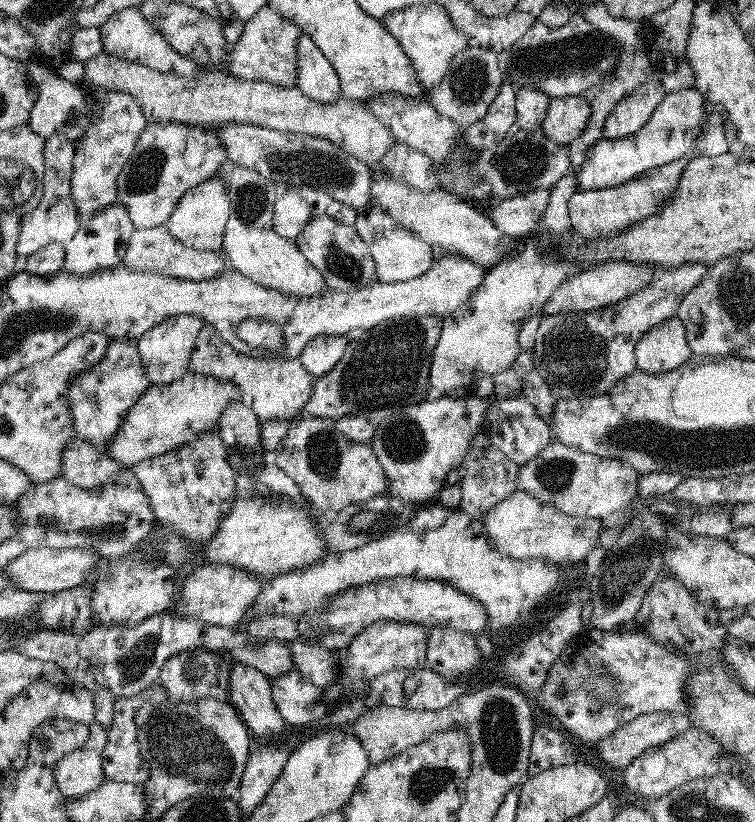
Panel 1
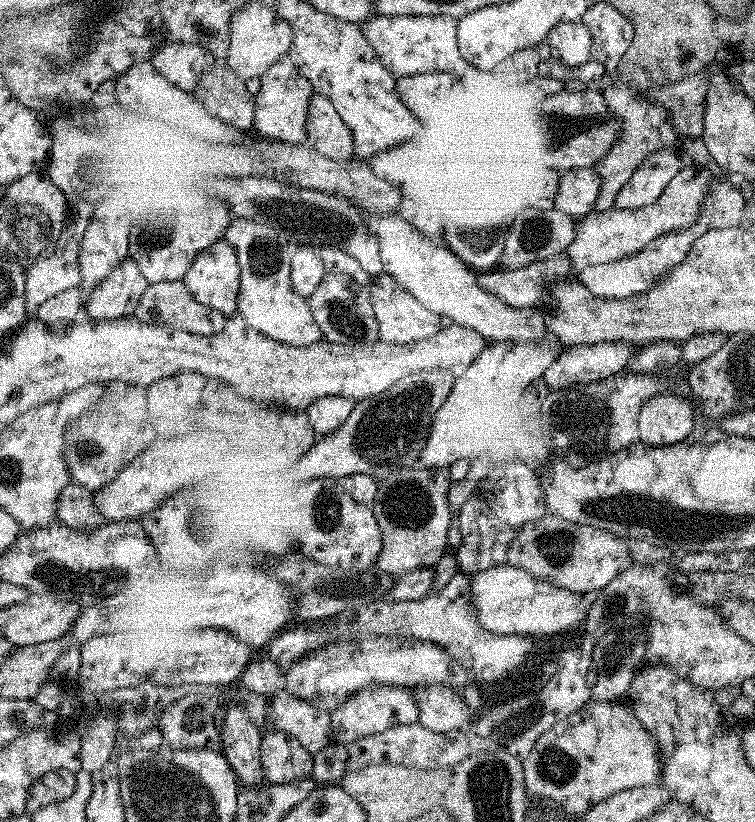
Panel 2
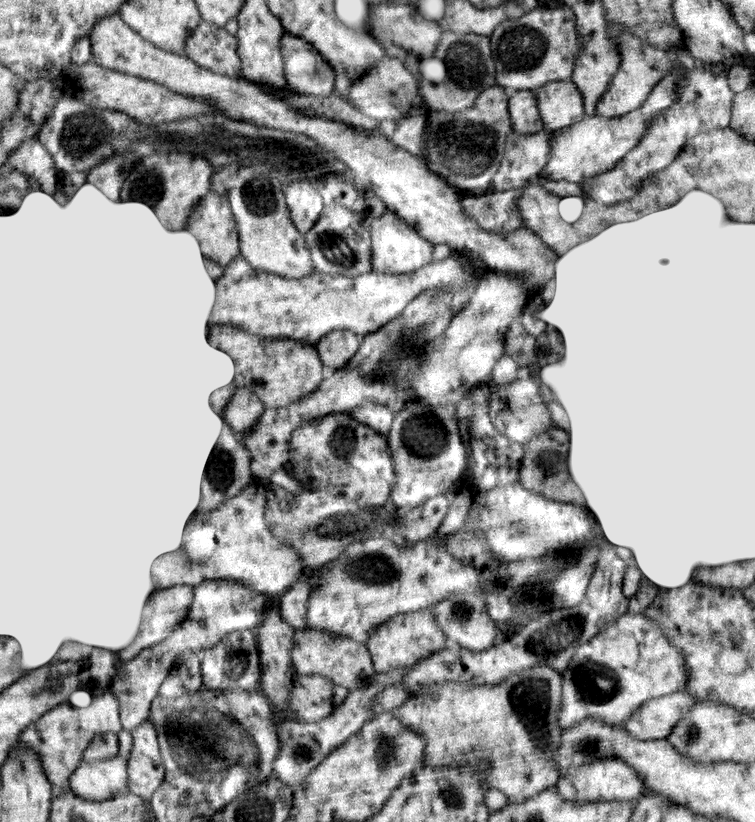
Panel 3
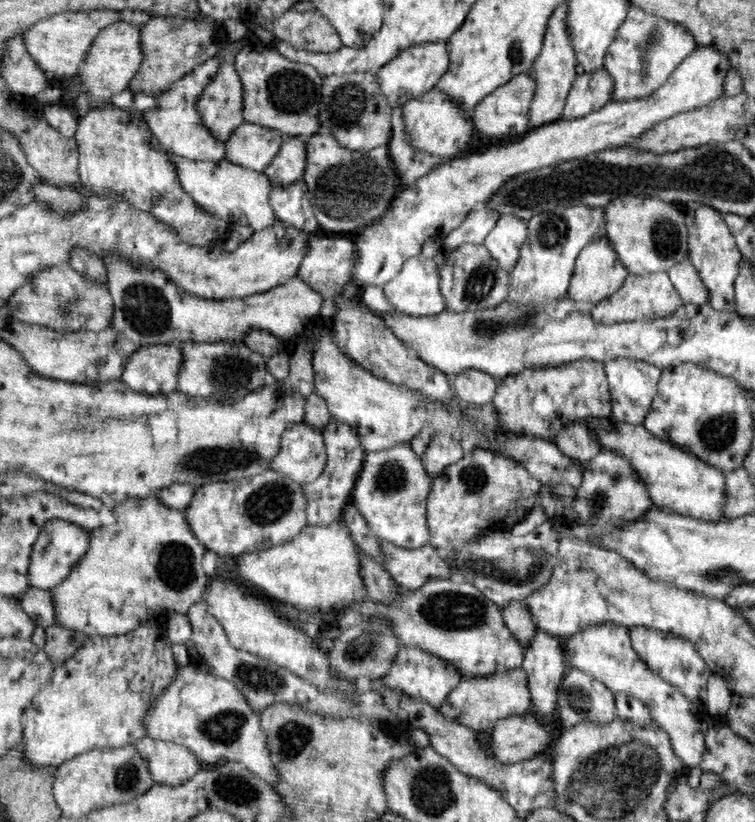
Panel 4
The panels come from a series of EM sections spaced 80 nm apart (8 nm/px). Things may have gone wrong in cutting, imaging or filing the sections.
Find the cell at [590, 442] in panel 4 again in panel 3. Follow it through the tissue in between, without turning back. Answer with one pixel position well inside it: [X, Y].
[244, 409]

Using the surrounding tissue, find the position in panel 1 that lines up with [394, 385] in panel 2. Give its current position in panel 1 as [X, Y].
[387, 321]

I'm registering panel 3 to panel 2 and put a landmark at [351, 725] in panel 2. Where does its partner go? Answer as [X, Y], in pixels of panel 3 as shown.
[387, 658]

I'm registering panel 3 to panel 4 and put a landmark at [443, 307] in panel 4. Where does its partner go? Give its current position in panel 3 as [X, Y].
[369, 265]

